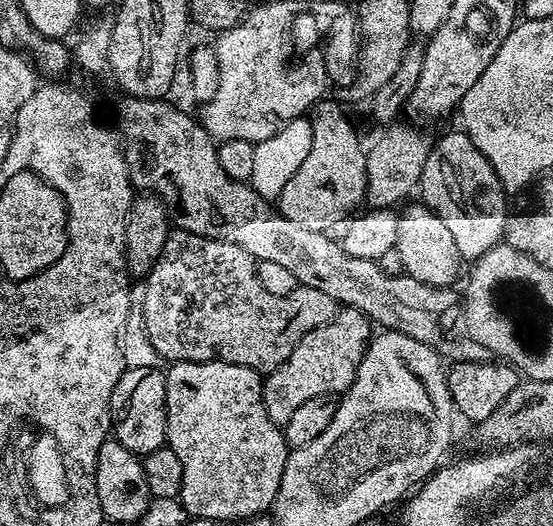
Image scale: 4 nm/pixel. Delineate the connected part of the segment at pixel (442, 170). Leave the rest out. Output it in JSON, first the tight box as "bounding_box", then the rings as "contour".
{"bounding_box":[418,129,508,260],"contour":[[[456,129],[442,136],[429,148],[418,193],[423,202],[434,203],[436,215],[453,234],[463,260],[476,260],[505,238],[508,220],[506,193],[485,155],[463,130]]]}

